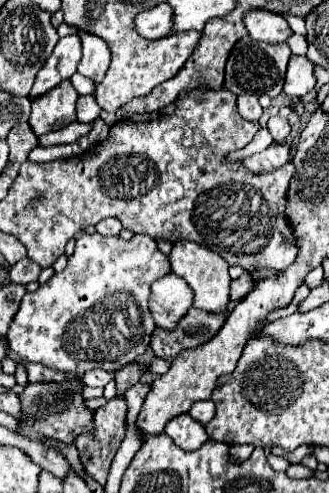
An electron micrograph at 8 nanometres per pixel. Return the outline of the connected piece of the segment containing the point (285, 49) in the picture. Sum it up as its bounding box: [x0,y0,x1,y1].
[224,37,292,97]

